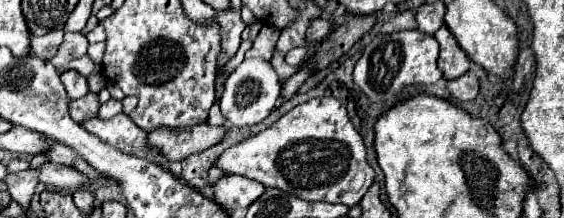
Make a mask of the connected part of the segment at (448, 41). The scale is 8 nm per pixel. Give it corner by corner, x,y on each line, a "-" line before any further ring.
442,25
436,33
434,33
436,41
440,43
440,57
438,57
438,67
444,73
444,79
456,79
460,75
464,75
470,67
470,59
468,55
464,55
464,51
460,49
460,45
456,43
454,35
448,31
446,25

